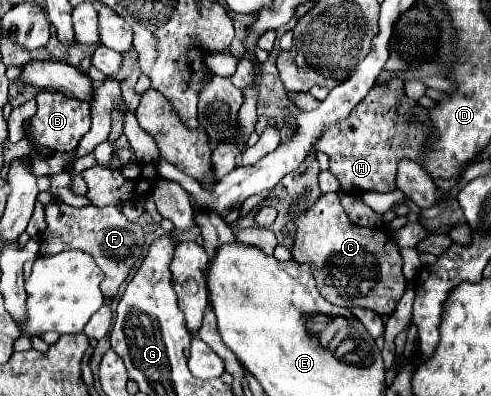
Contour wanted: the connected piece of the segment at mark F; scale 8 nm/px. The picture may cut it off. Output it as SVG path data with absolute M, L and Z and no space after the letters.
M61 201L51 203L45 207L47 215L47 231L41 235L41 255L57 255L67 249L79 249L89 253L99 269L105 273L105 281L101 283L101 291L105 297L105 303L109 303L121 283L129 277L133 265L141 259L145 233L139 223L129 223L127 217L121 213L119 207L96 207L89 205L83 209L69 207Z

